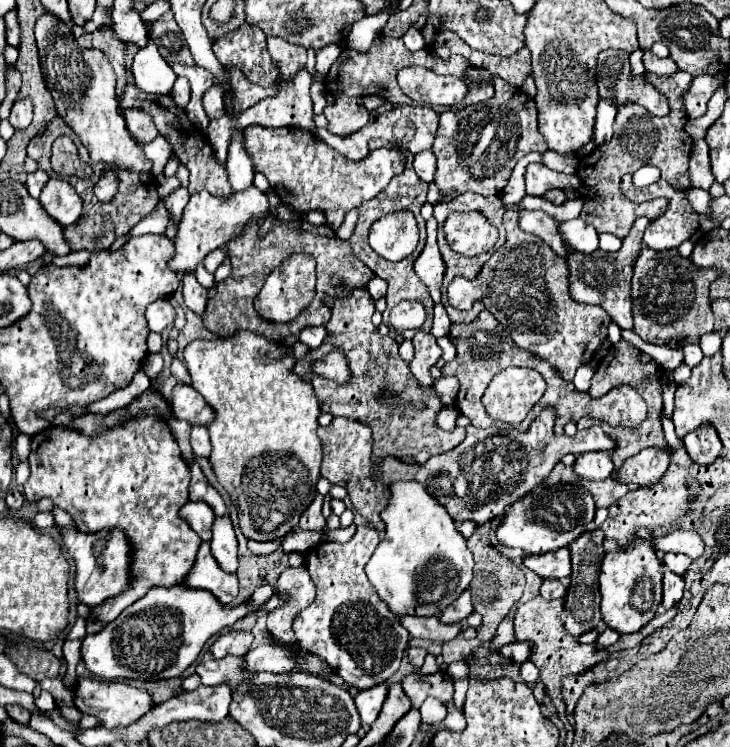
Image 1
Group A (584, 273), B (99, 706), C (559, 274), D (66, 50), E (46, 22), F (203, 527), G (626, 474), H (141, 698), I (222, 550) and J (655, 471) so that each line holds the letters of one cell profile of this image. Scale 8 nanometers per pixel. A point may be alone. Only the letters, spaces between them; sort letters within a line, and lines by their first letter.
A
B H
C
D E
F
G J
I

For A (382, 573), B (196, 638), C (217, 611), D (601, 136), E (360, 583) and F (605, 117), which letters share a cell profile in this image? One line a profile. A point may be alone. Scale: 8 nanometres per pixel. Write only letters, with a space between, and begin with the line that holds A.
A
B C
D F
E

